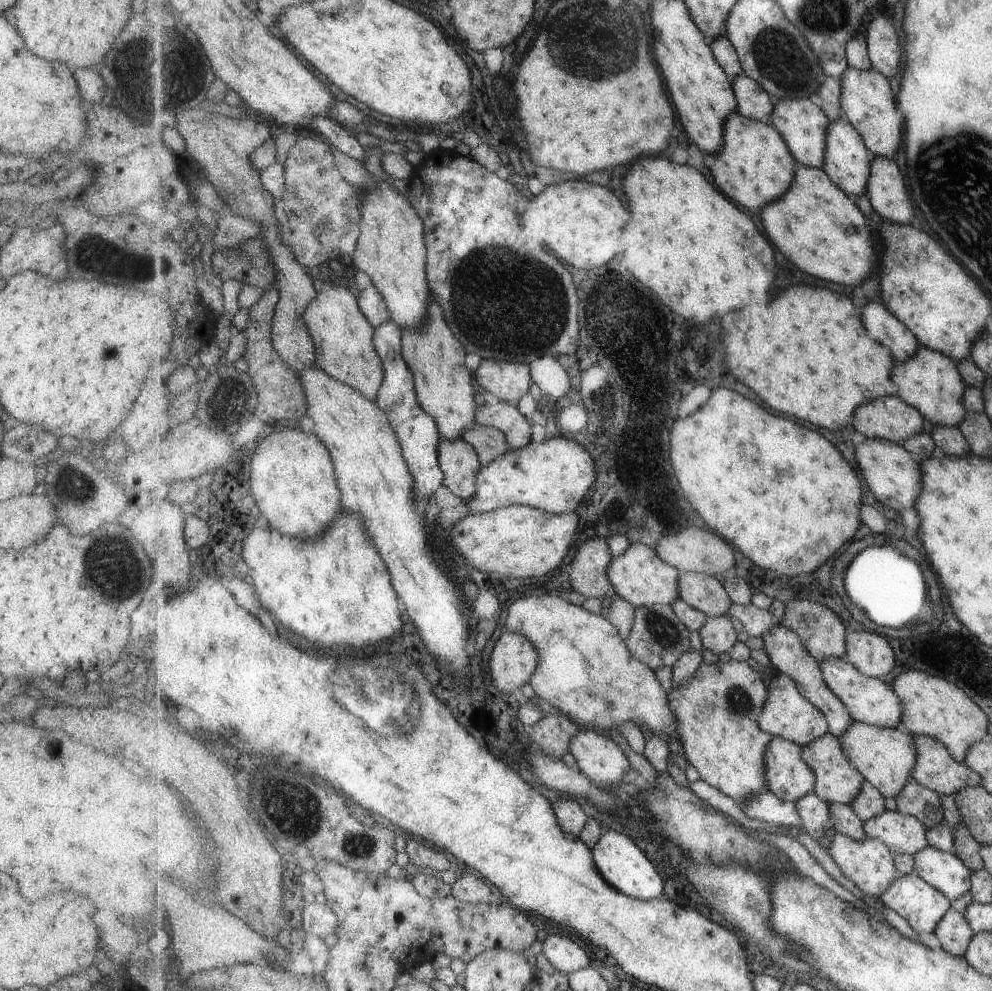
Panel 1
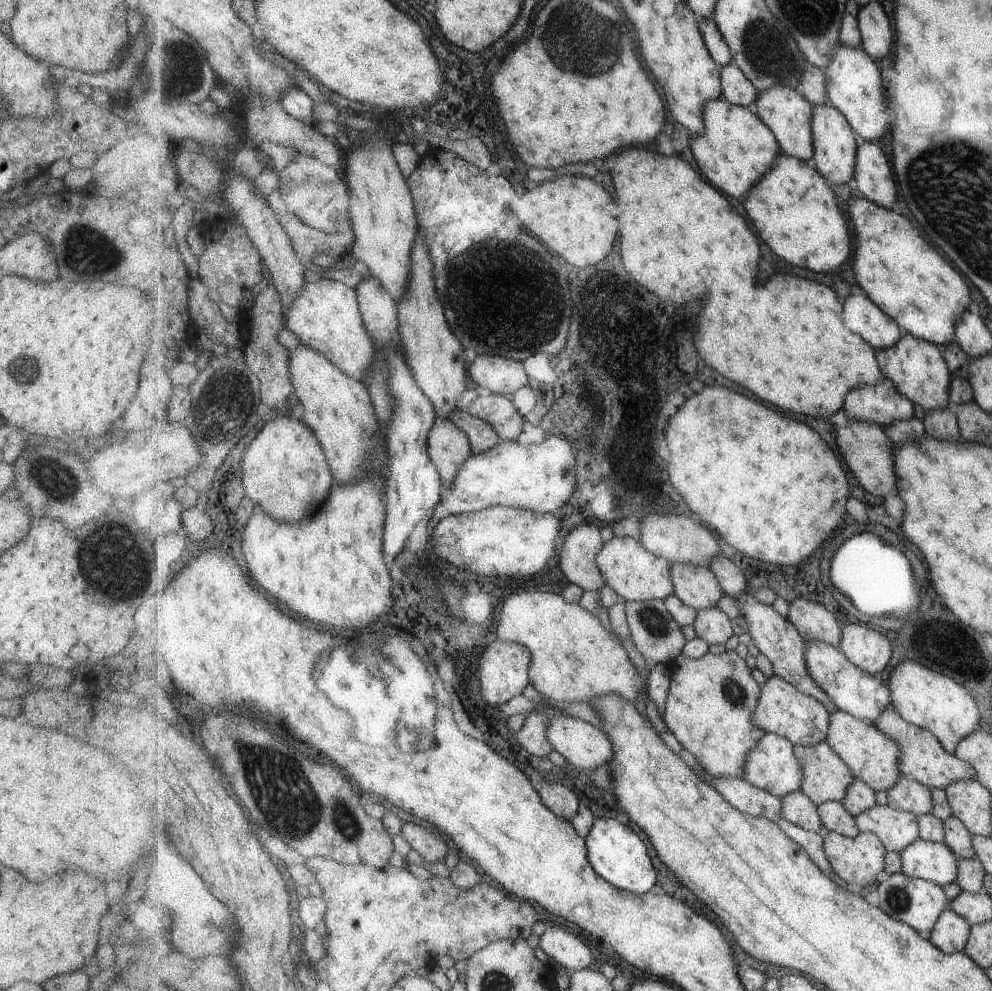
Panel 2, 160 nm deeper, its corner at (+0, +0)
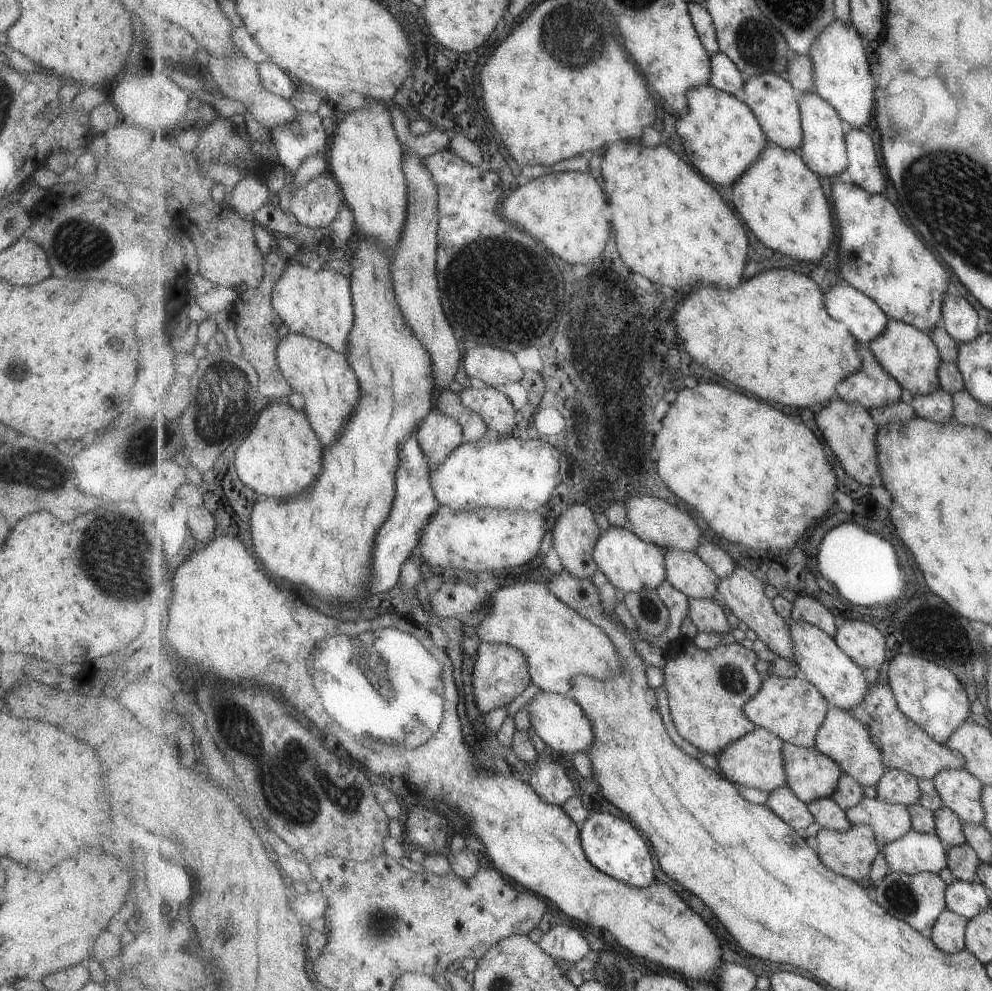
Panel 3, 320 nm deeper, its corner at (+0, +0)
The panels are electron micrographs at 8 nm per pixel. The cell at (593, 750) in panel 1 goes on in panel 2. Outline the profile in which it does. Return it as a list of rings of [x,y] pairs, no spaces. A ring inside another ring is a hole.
[[[569,715],[550,718],[548,739],[566,761],[586,773],[609,764],[614,753],[612,740],[603,728]]]

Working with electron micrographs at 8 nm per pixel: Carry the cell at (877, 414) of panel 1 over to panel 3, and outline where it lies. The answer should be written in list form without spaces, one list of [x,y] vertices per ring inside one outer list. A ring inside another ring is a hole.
[[[862,344],[859,352],[865,366],[839,384],[841,398],[868,411],[901,402],[903,386],[877,361],[869,345]]]

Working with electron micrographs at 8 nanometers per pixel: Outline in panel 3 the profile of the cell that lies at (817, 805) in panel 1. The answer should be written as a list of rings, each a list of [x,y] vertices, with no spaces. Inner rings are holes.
[[[787,785],[772,790],[767,805],[800,833],[816,822],[809,805]]]

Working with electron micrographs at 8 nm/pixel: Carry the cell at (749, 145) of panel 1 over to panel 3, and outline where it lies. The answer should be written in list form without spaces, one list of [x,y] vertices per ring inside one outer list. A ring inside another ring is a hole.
[[[711,83],[689,89],[688,105],[686,115],[676,116],[675,122],[687,154],[693,156],[693,162],[705,176],[721,186],[732,187],[761,160],[761,153],[770,144],[760,120],[740,95],[725,92]]]

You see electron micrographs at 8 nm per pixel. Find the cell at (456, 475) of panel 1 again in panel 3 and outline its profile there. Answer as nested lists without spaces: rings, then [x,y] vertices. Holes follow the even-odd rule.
[[[434,394],[434,407],[420,425],[418,439],[428,457],[431,470],[440,465],[452,452],[465,442],[464,428],[456,418],[444,415],[437,407],[439,394]]]

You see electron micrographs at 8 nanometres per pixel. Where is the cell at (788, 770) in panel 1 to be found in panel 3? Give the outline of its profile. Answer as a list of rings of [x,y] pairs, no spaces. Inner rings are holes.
[[[757,727],[743,738],[732,742],[718,756],[719,768],[723,775],[737,785],[755,787],[767,792],[788,786],[788,776],[784,763],[783,746],[785,742],[777,733],[768,728]]]

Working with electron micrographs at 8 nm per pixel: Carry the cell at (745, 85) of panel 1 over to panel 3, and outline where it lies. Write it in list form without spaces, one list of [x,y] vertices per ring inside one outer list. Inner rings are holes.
[[[719,51],[712,57],[711,66],[710,83],[713,86],[737,96],[741,94],[747,78],[730,56]]]

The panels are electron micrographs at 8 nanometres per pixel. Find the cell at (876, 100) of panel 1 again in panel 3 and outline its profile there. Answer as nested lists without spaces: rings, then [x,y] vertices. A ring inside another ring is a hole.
[[[835,19],[818,36],[809,54],[814,62],[816,91],[840,112],[848,128],[866,126],[876,109],[876,78],[861,38],[853,24]]]

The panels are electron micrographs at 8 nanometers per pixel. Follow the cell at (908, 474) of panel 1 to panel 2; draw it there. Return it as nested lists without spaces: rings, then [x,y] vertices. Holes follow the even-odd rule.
[[[853,420],[847,428],[837,428],[835,434],[839,440],[841,452],[845,448],[845,458],[847,462],[851,462],[851,470],[859,478],[859,484],[867,488],[867,492],[871,492],[873,496],[881,496],[881,498],[898,494],[898,474],[893,442],[885,434],[881,425]]]

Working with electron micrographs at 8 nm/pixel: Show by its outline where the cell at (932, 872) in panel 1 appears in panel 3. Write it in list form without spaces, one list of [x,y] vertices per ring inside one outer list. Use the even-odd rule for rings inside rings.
[[[911,829],[905,836],[884,845],[891,872],[916,875],[924,872],[939,874],[948,866],[946,842],[936,833]]]

